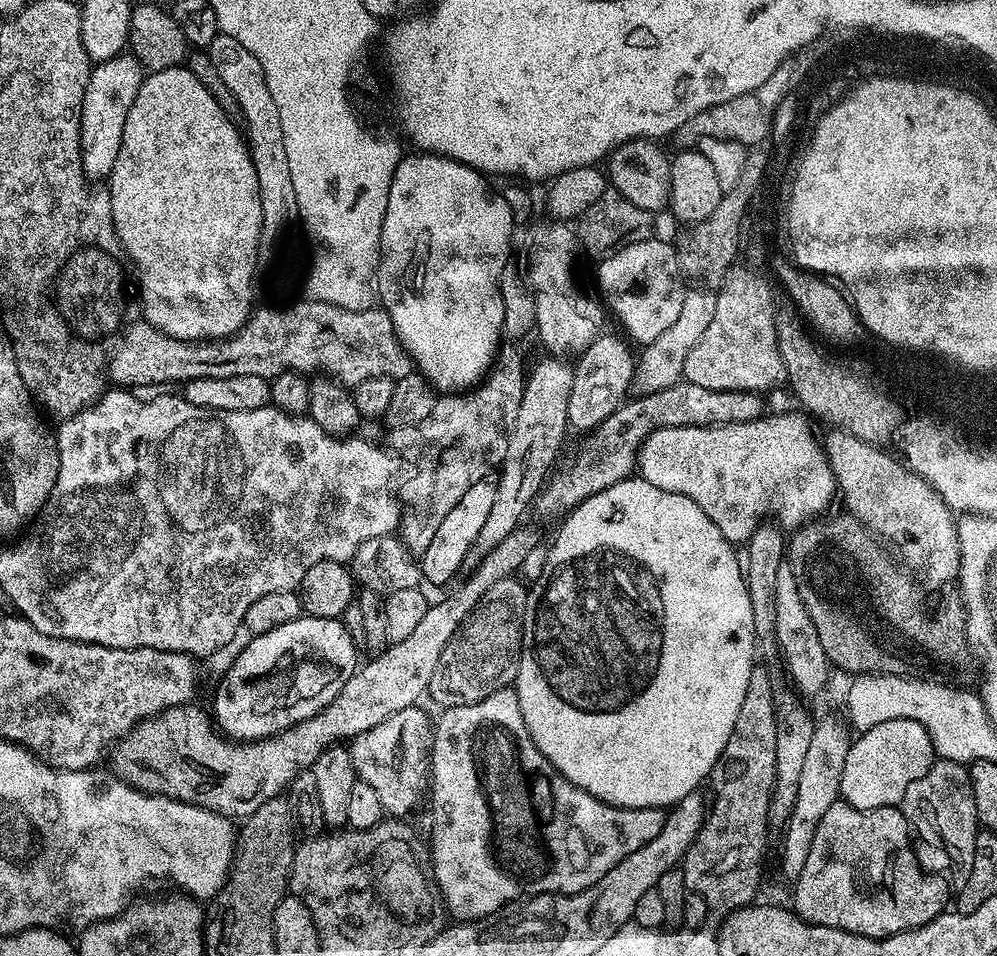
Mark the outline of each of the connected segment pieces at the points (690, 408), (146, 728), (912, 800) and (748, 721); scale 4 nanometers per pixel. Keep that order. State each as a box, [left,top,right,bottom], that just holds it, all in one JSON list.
[[531,382,765,521],[119,528,525,818],[902,759,978,890],[682,662,778,918]]

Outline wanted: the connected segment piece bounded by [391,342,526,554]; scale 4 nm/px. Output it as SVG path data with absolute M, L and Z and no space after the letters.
M504 342L491 362L490 371L471 390L456 390L439 397L430 414L417 424L393 427L391 451L401 456L412 467L412 477L404 489L399 489L398 496L405 510L402 514L402 539L414 554L422 554L430 546L430 538L438 530L438 525L458 506L458 501L470 486L479 480L489 479L499 469L506 458L506 446L514 430L514 418L518 418L518 406L522 406L522 394L526 379L524 356L517 345Z

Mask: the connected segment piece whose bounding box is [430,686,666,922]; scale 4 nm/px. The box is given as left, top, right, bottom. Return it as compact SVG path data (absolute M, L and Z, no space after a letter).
M509 686L490 694L477 704L470 706L454 706L443 709L434 724L432 734L432 759L430 761L430 796L432 792L432 856L430 852L430 871L434 883L440 887L444 898L444 907L449 913L456 915L457 921L481 920L484 916L494 914L503 904L519 900L525 896L538 896L541 892L563 894L569 896L575 892L594 886L622 858L634 854L638 846L646 846L650 838L655 838L658 830L662 830L666 815L663 808L619 808L610 806L598 798L594 798L586 790L574 786L557 770L538 746L534 746L534 738L530 730L526 730L526 722L522 718L522 706L518 706L518 694L515 687Z

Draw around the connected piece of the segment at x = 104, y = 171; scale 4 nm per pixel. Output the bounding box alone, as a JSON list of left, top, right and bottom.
[80,54,146,178]

